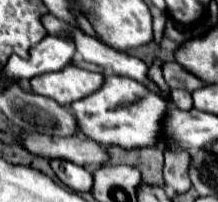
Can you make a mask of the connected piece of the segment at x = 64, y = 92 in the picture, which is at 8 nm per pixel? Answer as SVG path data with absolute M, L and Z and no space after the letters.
M67 66L59 72L47 72L43 76L35 76L31 80L33 92L41 96L49 96L63 106L69 106L73 100L81 100L103 86L105 76L99 72L81 70L75 66Z

